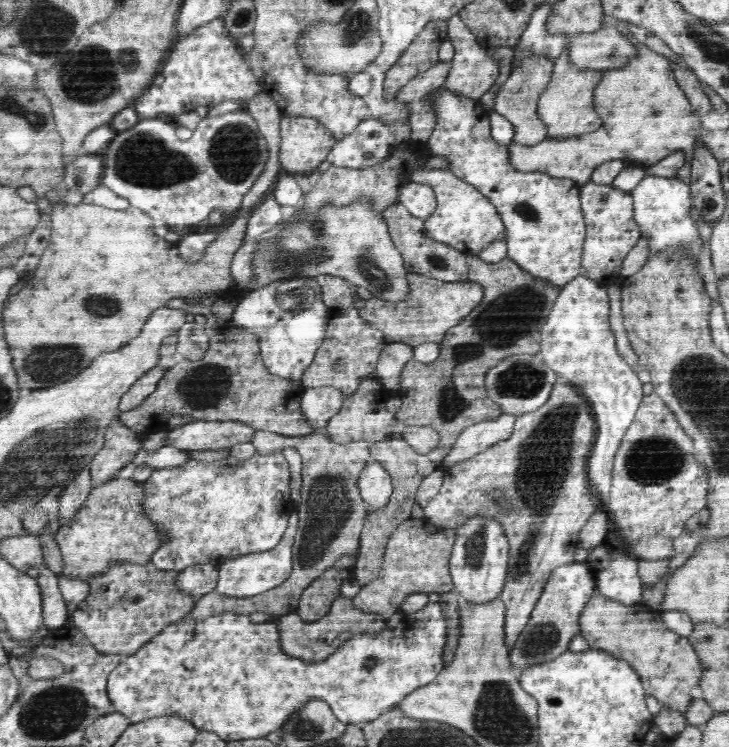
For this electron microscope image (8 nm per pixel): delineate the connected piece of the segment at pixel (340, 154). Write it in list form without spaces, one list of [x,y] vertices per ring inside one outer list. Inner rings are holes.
[[[368,118],[334,144],[327,160],[331,166],[365,169],[381,163],[392,152],[395,140],[392,128],[376,118]]]

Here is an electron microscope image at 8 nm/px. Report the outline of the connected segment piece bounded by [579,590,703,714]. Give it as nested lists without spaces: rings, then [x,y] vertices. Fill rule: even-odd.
[[[596,590],[584,605],[579,629],[590,649],[610,653],[633,666],[646,695],[653,696],[664,708],[676,709],[677,713],[684,714],[698,694],[703,669],[691,642],[670,630],[660,613],[659,610],[634,612],[632,605],[609,600]]]

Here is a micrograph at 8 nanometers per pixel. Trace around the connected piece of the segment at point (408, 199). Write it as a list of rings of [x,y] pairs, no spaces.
[[[408,182],[400,188],[399,202],[408,210],[409,214],[427,221],[435,213],[437,200],[435,191],[428,183]]]

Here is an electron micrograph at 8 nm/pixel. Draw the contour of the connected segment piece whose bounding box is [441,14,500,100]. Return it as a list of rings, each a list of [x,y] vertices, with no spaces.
[[[459,14],[447,19],[447,35],[453,44],[455,53],[450,62],[450,72],[441,88],[452,91],[456,95],[478,100],[497,81],[500,63],[494,57],[486,55],[488,49],[477,43],[474,34],[464,24]]]

